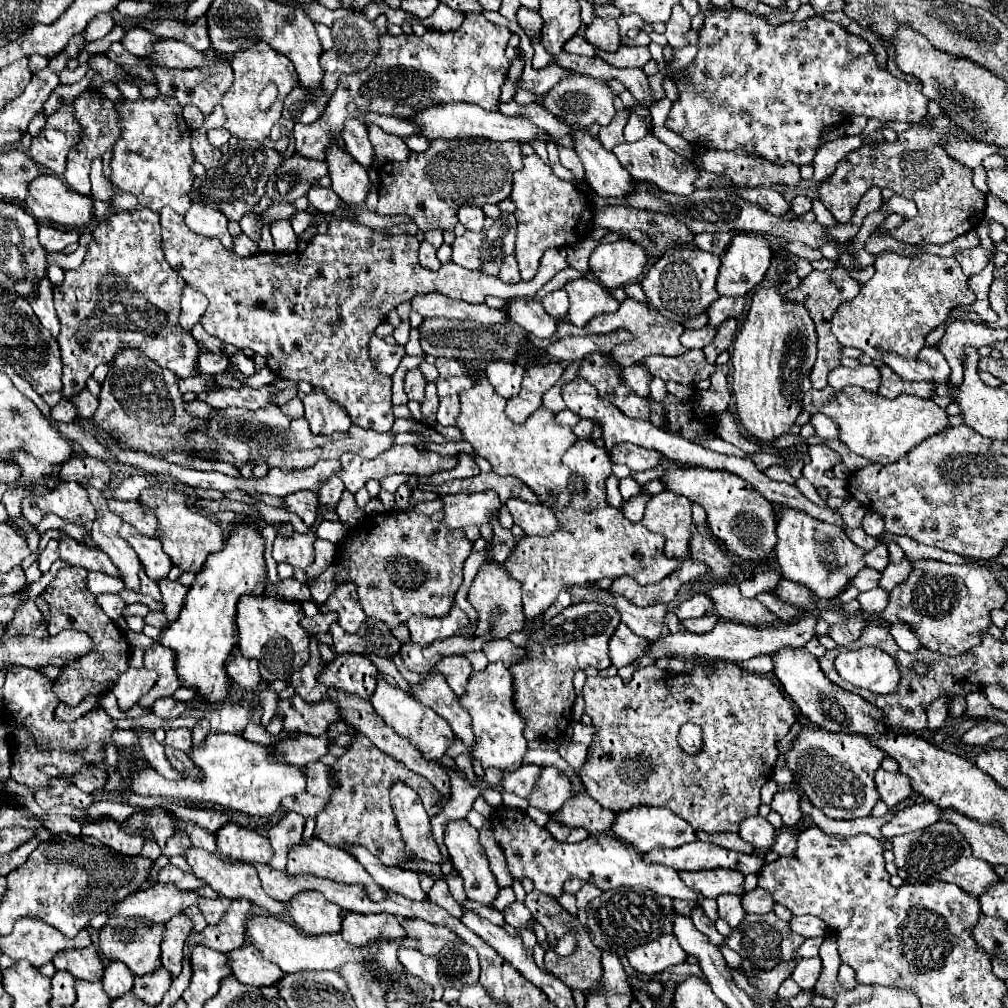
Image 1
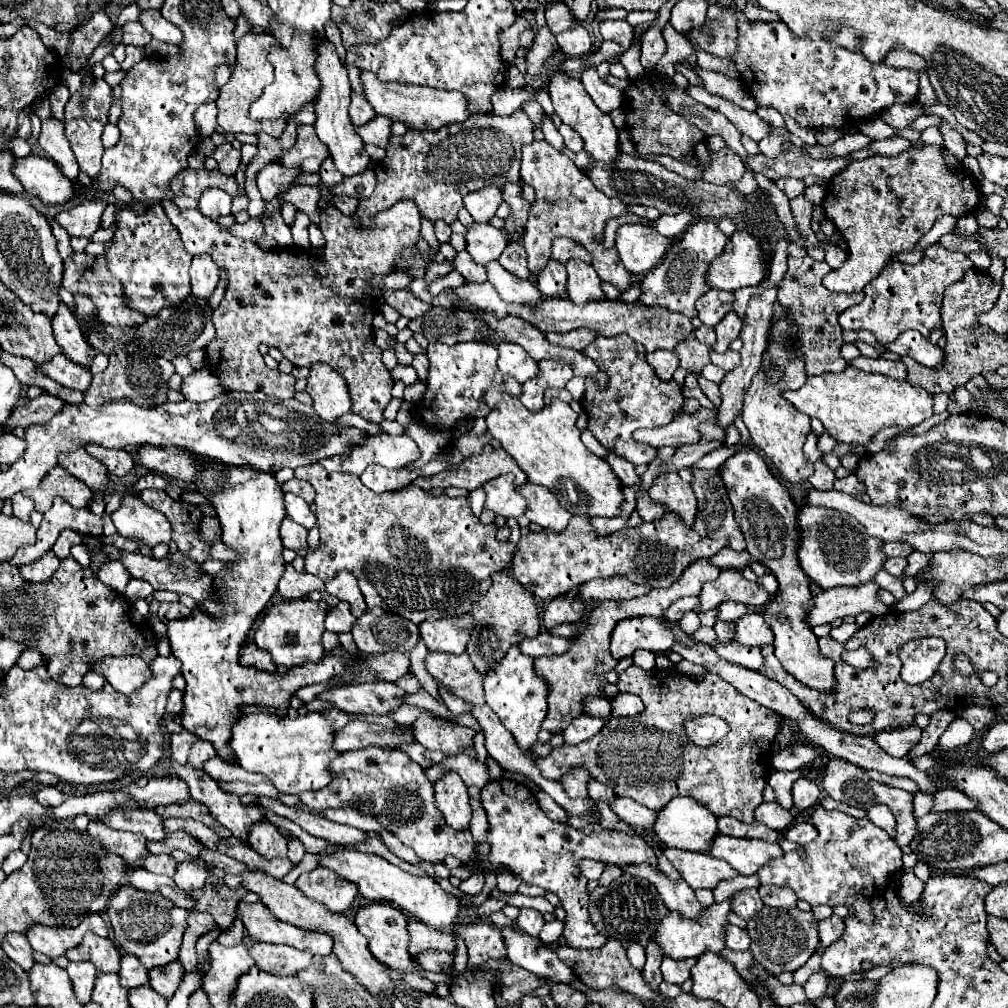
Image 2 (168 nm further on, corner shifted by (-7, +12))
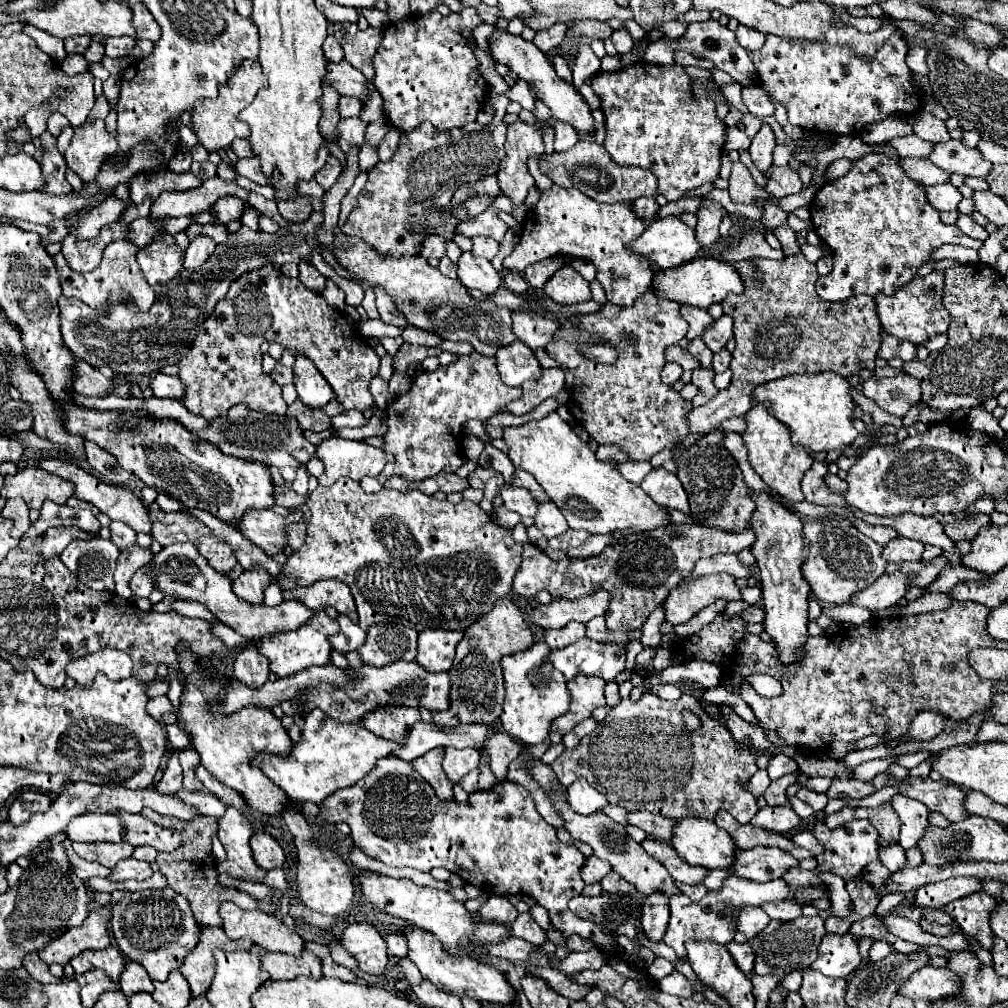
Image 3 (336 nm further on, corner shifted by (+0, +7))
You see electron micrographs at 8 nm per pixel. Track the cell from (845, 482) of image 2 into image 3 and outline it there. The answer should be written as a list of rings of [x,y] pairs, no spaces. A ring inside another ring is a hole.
[[[831,473],[825,475],[825,485],[827,485],[833,493],[837,493],[837,495],[843,495],[843,491],[845,491],[845,481],[839,479],[837,475],[831,475]]]

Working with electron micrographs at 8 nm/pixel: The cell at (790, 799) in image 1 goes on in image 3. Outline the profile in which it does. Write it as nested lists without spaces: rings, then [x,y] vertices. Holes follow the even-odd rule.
[[[801,787],[801,789],[797,791],[797,797],[799,797],[801,801],[809,803],[815,811],[823,811],[825,805],[827,805],[827,795],[825,795],[825,793],[815,793],[815,791],[809,791],[809,789],[805,789],[805,787]]]

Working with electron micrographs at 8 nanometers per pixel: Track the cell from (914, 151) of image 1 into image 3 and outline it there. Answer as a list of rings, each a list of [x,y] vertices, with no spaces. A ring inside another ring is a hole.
[[[879,153],[865,155],[851,165],[849,173],[825,183],[815,193],[813,205],[809,209],[815,233],[821,235],[821,241],[833,253],[833,271],[827,277],[819,277],[817,281],[817,293],[825,301],[845,301],[847,297],[857,293],[867,293],[871,297],[875,297],[877,293],[893,295],[899,287],[903,287],[917,275],[917,269],[937,247],[943,244],[954,245],[955,240],[956,244],[978,251],[983,244],[982,241],[961,234],[960,229],[954,229],[955,225],[943,224],[939,211],[927,201],[925,189],[903,173],[901,161],[897,157],[891,159]]]

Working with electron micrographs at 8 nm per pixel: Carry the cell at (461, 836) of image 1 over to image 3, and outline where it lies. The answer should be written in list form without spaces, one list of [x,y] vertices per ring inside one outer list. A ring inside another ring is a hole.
[[[435,747],[433,751],[415,759],[411,765],[423,779],[427,779],[427,783],[435,789],[439,799],[453,801],[453,783],[449,783],[447,775],[443,773],[443,767],[441,767],[443,753],[445,753],[445,747]]]

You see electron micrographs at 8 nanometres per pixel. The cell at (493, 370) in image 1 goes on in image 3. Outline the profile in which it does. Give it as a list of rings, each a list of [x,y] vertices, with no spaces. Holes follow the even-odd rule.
[[[513,341],[511,345],[497,351],[497,367],[503,383],[507,383],[509,387],[519,387],[529,379],[541,379],[543,371],[533,349],[529,349],[521,341]]]

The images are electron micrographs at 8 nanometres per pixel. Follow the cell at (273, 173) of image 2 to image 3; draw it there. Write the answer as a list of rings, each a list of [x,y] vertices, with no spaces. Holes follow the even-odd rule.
[[[213,177],[213,179],[203,181],[201,187],[197,187],[197,189],[159,195],[151,205],[149,219],[161,221],[161,219],[169,219],[169,217],[205,213],[217,203],[217,199],[227,197],[227,195],[247,199],[249,193],[243,187],[239,187],[235,181],[227,183],[219,177]]]

